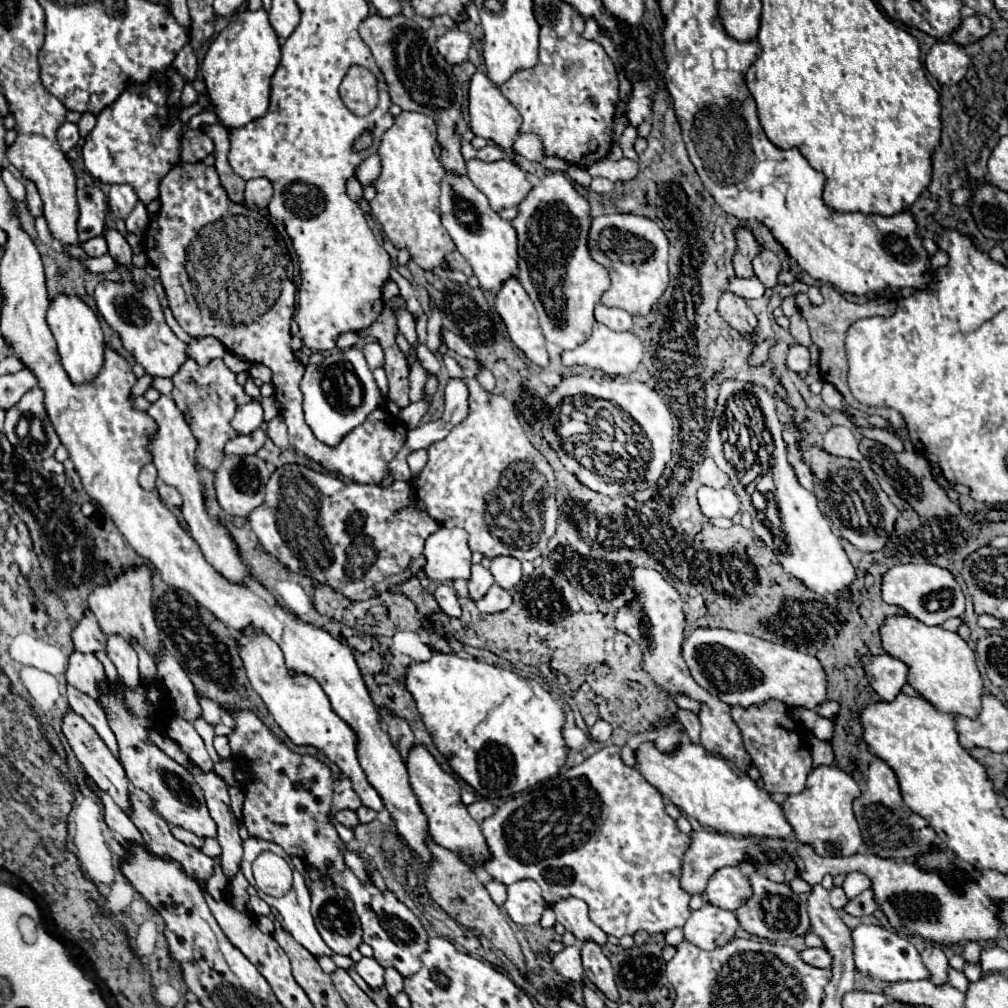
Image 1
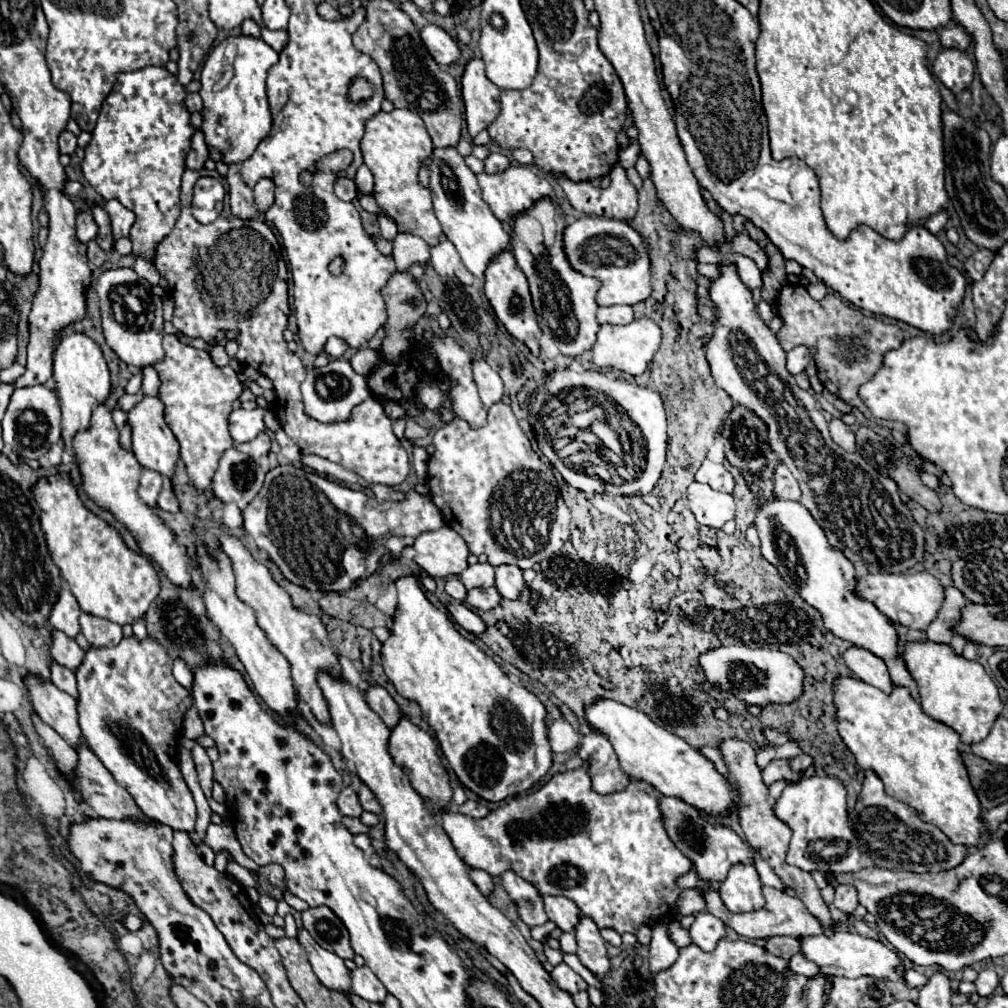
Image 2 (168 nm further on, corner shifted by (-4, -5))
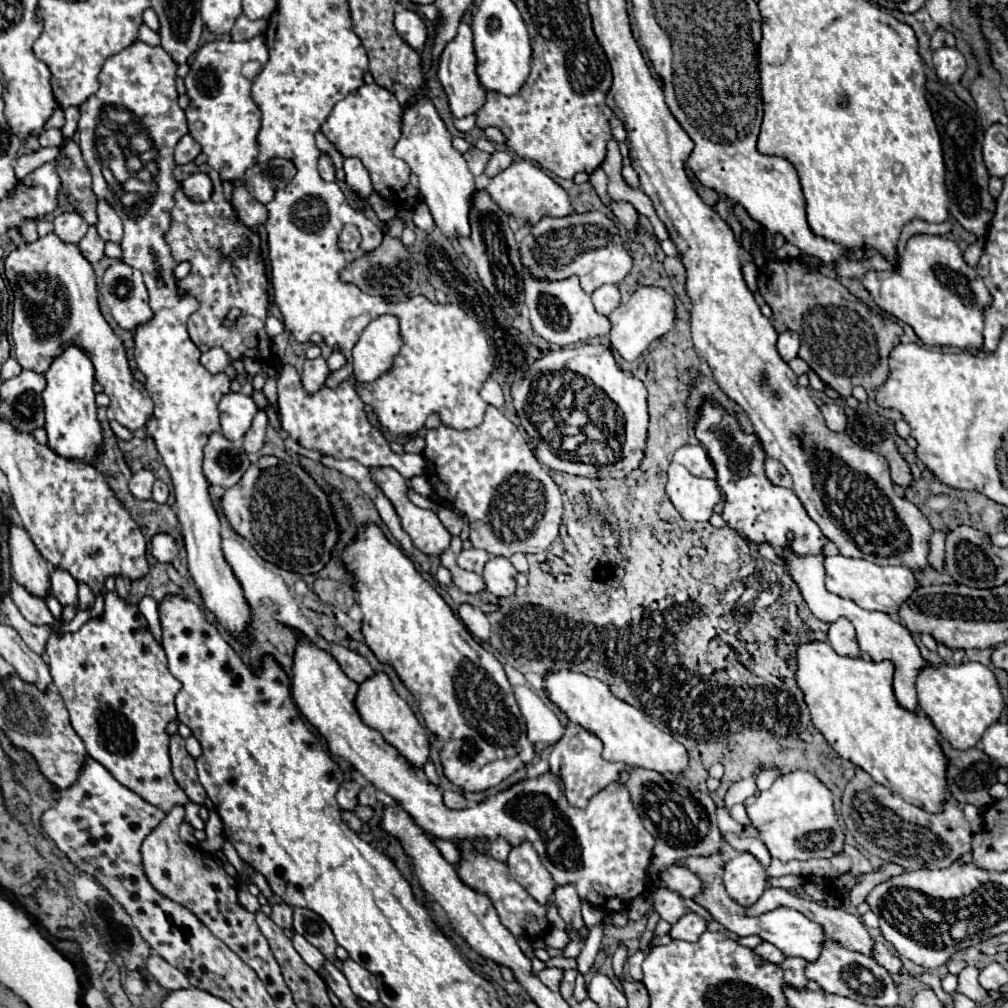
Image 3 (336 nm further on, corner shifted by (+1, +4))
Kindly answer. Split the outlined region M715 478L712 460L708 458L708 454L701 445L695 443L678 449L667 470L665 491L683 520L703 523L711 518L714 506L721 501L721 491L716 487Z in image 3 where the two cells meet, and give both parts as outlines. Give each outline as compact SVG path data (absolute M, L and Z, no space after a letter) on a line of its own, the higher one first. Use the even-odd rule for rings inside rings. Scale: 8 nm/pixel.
M699 444L681 446L675 453L673 461L685 466L696 477L707 478L709 480L716 478L712 460L708 458L708 454Z
M676 461L671 462L668 467L665 491L674 509L683 520L689 522L707 522L713 515L714 506L721 501L721 491L716 487L714 480L696 477Z

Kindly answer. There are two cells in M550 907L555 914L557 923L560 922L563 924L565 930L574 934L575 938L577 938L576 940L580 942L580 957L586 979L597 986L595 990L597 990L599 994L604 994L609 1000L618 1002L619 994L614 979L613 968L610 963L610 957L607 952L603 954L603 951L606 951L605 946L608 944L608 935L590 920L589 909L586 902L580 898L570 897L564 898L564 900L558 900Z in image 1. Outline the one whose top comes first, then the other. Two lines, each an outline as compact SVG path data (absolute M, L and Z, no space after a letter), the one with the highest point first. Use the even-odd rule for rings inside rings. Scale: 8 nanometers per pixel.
M575 897L564 898L550 907L557 923L563 924L565 930L574 934L578 942L583 943L591 939L593 942L598 942L601 947L607 946L608 935L590 920L589 909L584 900Z
M588 939L580 943L580 957L586 974L586 979L595 984L597 992L604 994L613 1002L618 1002L619 994L616 987L613 968L609 954L603 954L605 947Z

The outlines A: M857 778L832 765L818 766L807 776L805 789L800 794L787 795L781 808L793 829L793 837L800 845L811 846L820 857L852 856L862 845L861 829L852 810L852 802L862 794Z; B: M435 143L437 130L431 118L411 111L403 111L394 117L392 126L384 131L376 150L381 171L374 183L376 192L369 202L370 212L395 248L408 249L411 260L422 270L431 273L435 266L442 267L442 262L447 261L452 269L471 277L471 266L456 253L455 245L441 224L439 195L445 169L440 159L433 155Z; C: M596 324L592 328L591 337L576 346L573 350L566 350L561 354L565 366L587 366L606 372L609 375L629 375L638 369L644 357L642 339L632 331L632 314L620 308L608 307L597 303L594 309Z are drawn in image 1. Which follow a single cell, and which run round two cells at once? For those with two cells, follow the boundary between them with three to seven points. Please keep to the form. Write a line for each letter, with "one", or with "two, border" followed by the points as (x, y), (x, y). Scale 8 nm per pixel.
A: one
B: one
C: two, border (596, 322), (598, 321), (613, 330), (631, 331)

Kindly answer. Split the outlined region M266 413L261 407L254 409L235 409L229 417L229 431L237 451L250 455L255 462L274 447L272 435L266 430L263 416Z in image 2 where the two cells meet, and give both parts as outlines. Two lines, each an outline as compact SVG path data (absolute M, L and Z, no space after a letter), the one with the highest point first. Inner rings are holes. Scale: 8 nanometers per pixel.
M261 407L254 409L235 409L229 417L229 431L234 444L252 441L259 433L266 432L263 416L266 413Z
M266 431L259 433L252 441L234 444L234 448L237 449L237 451L250 455L252 459L257 462L263 455L271 455L269 451L269 449L271 449L271 444L274 447L273 437Z

